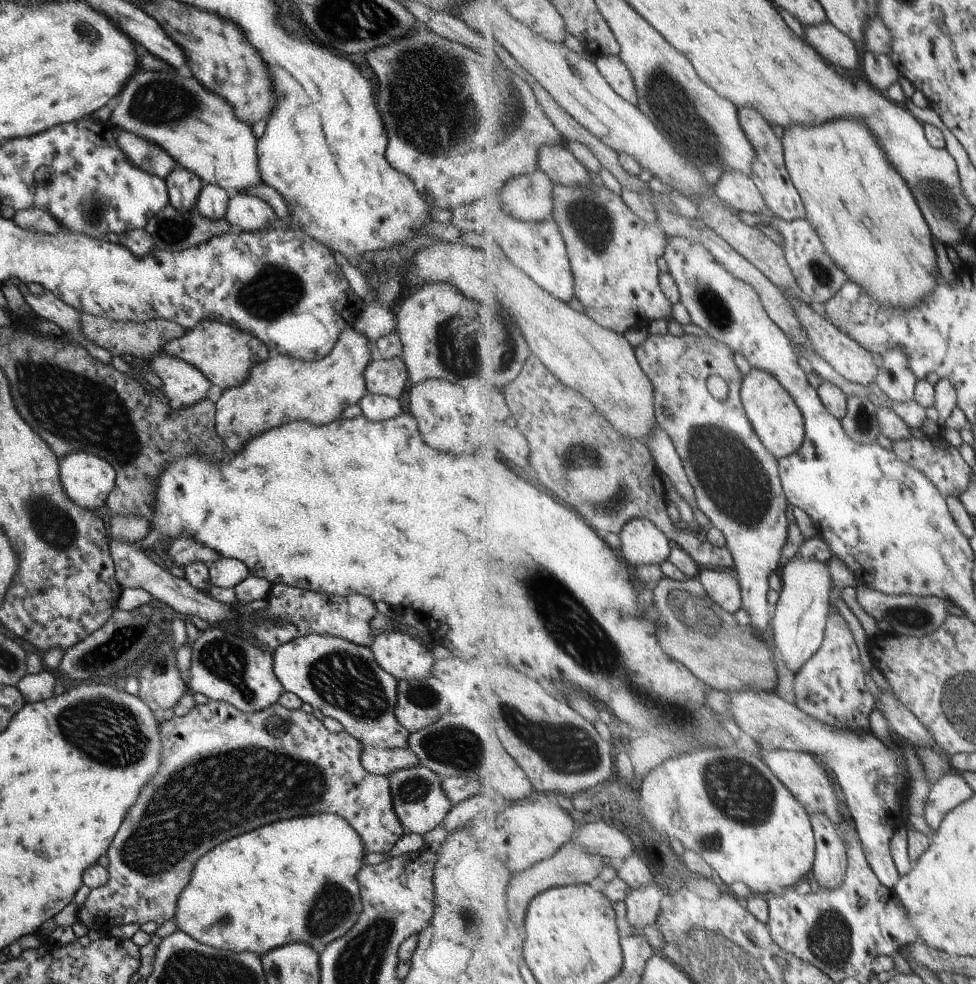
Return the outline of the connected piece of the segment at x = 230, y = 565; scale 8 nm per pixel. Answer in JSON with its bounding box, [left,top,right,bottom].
[207,557,250,589]

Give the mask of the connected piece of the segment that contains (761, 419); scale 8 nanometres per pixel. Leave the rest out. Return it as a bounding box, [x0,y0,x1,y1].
[742,366,806,460]

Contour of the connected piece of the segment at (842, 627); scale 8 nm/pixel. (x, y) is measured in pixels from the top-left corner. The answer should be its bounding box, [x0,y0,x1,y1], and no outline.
[794,609,875,732]

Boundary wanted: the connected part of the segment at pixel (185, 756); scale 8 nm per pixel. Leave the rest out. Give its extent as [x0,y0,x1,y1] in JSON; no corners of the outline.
[77,701,402,931]

